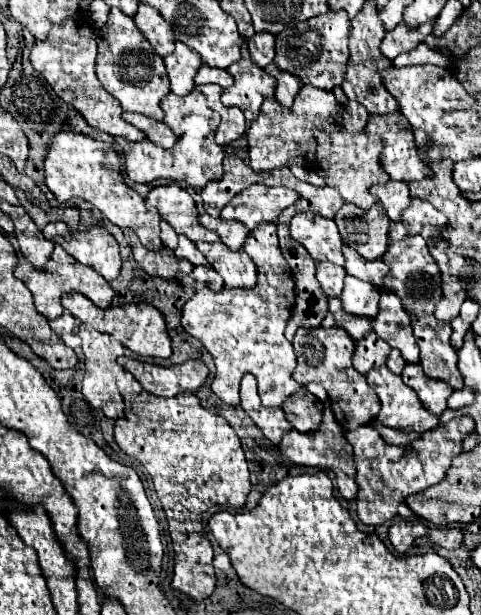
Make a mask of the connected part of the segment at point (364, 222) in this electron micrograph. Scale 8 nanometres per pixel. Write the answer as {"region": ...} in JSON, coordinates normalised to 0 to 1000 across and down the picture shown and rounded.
{"region":[[[715,330],[699,346],[707,385],[740,405],[761,421],[786,421],[802,411],[807,402],[807,350],[790,330],[778,330],[769,340],[744,340],[740,333]]]}

